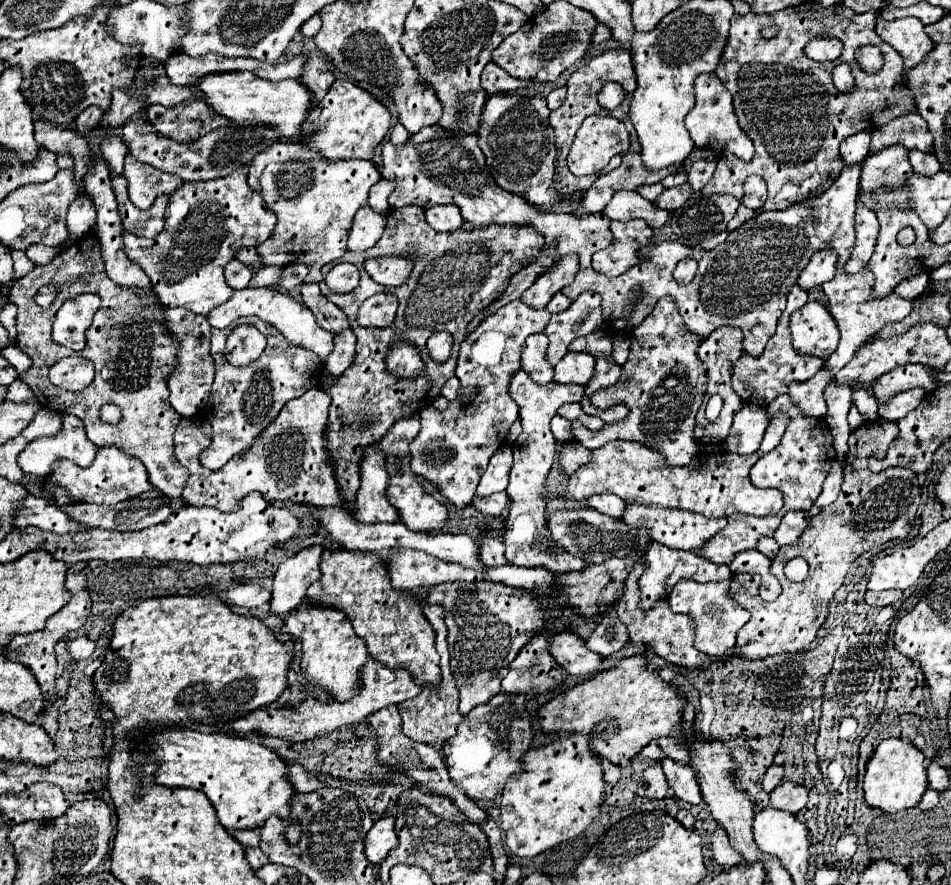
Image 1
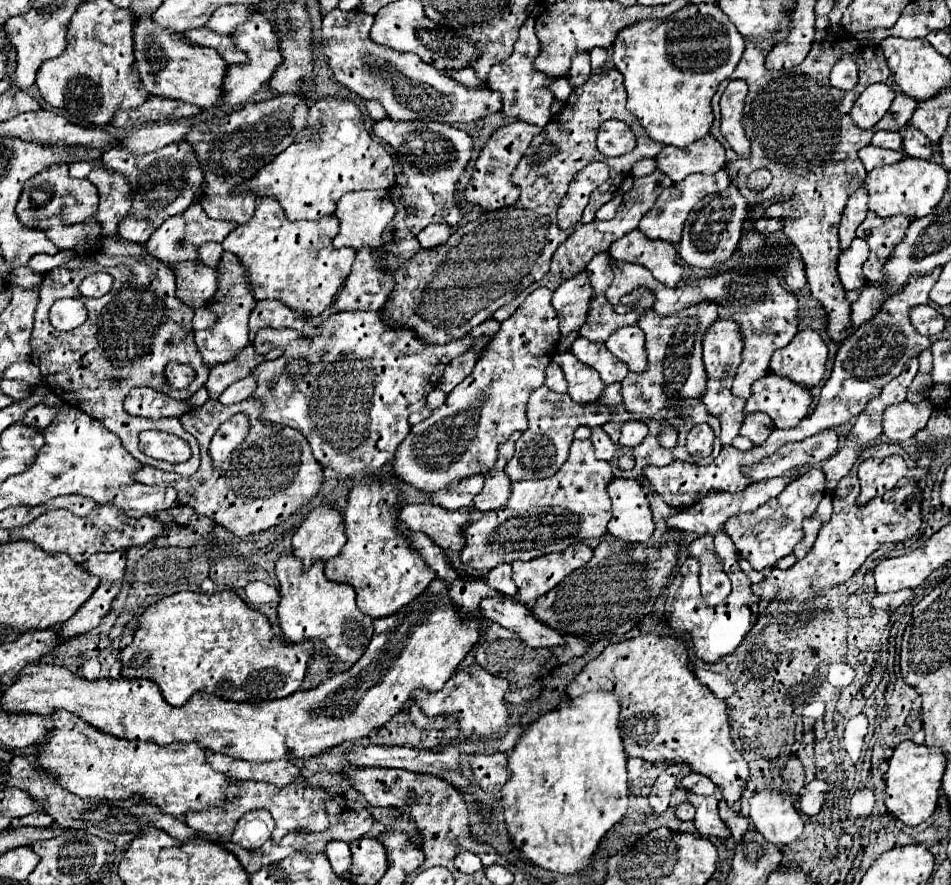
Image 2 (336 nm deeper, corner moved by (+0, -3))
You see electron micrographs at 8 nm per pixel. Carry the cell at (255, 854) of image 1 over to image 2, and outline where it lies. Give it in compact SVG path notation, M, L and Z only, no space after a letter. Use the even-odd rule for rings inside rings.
M251 810L237 822L231 842L247 850L255 850L271 838L271 832L273 832L271 814L267 814L267 810Z

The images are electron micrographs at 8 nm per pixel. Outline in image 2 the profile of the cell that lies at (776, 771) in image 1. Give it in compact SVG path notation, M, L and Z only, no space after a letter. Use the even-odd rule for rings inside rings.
M797 756L789 758L787 766L781 772L781 778L783 778L785 786L787 786L787 794L797 796L803 790L803 786L805 786L805 772L803 772L803 764L797 760Z

